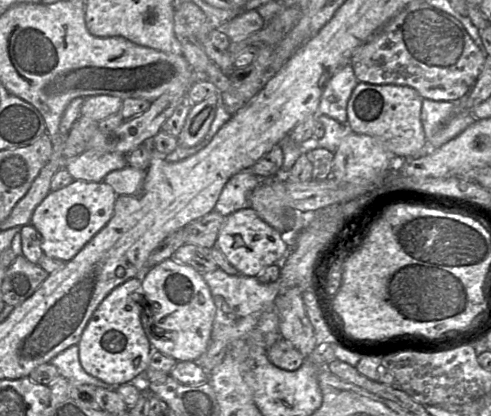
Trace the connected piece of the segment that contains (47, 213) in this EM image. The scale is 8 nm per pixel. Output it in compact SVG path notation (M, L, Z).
M74 180L68 186L50 191L33 212L30 224L41 235L44 255L64 262L77 253L109 222L117 194L104 181Z

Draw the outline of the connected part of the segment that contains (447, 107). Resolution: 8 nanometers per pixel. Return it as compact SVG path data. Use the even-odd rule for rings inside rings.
M423 99L421 121L431 148L438 148L465 130L475 120L472 112L457 113L457 102Z

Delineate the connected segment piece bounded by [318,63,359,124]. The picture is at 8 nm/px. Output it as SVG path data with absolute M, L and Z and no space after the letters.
M348 63L325 84L318 106L318 114L327 115L340 123L347 123L347 105L358 84L353 66Z

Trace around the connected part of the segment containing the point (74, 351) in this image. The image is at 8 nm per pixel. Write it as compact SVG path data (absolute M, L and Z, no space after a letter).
M73 345L55 356L50 363L55 365L59 374L65 377L68 382L89 384L95 387L117 390L117 386L110 385L102 380L88 374L81 366L79 359L79 346Z

